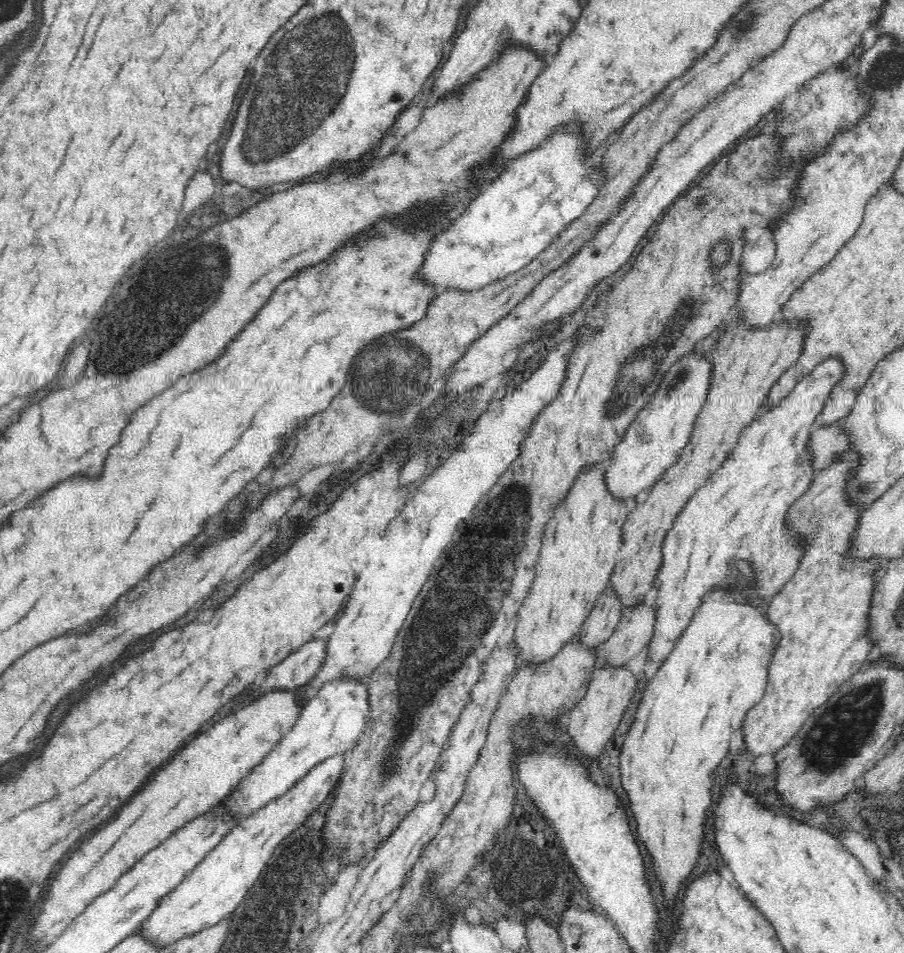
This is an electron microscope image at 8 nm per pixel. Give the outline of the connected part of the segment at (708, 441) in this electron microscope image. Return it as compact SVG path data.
M735 322L712 350L708 358L711 379L689 444L681 450L676 464L667 468L663 478L640 501L631 504L621 526L621 545L608 587L615 594L622 614L644 604L646 594L655 584L665 532L688 499L721 468L727 454L737 445L743 428L758 418L770 387L796 362L802 341L801 324L776 322L766 328L748 331Z

